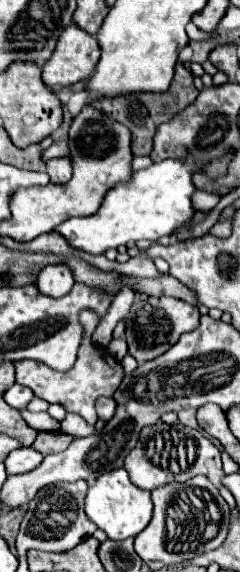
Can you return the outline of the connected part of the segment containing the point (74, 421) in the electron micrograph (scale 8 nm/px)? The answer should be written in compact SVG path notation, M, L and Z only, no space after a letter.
M68 413L61 423L60 429L74 437L87 437L95 434L95 426L89 425L77 414Z

